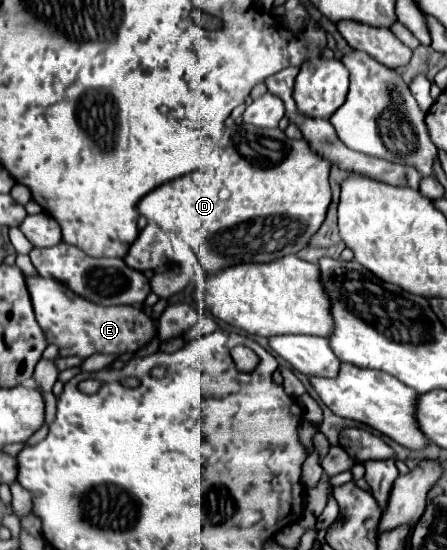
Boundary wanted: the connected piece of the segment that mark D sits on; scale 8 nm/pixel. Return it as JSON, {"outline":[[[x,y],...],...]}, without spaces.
{"outline":[[[236,124],[226,128],[222,136],[222,162],[218,168],[196,170],[158,186],[140,200],[138,212],[156,222],[171,240],[176,241],[177,237],[177,249],[173,249],[173,254],[182,253],[178,251],[182,251],[184,240],[194,250],[204,272],[212,276],[234,264],[272,262],[306,248],[310,236],[324,222],[330,204],[328,172],[330,164],[316,156],[306,140],[290,140],[278,128],[264,130],[252,124]]]}

